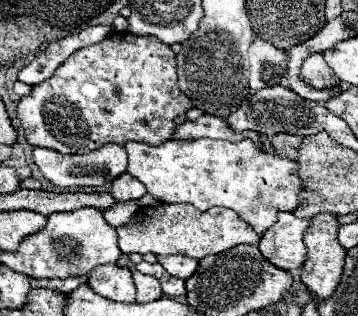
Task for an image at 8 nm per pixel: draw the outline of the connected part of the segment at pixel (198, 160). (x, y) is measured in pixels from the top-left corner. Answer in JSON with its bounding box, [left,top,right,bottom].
[126,139,302,235]

